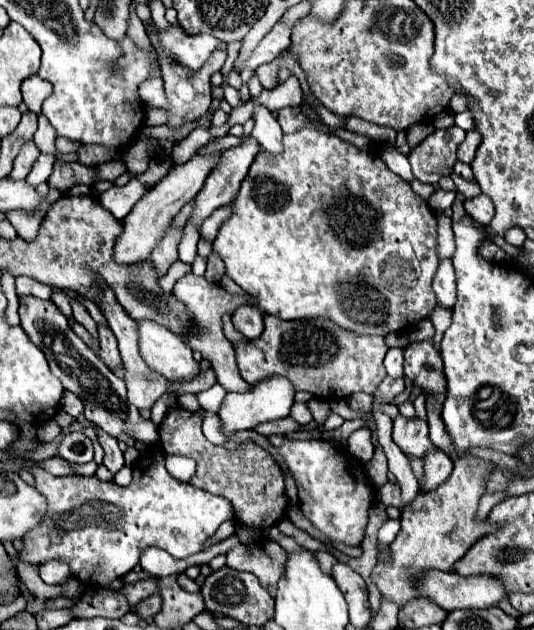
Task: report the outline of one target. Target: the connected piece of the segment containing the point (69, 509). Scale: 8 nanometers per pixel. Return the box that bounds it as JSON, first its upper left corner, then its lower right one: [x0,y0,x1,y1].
[20,446,234,586]

